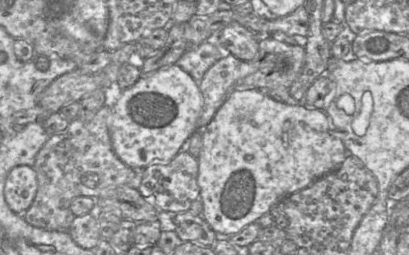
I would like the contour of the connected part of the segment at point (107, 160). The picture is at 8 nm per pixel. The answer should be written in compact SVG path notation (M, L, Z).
M103 105L91 119L71 120L61 132L49 134L48 139L35 157L33 169L37 174L37 193L31 206L23 213L23 218L31 225L46 230L68 230L72 213L70 205L77 196L99 197L112 187L133 182L135 171L115 154L108 130L111 108Z

